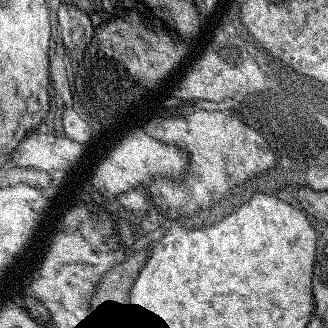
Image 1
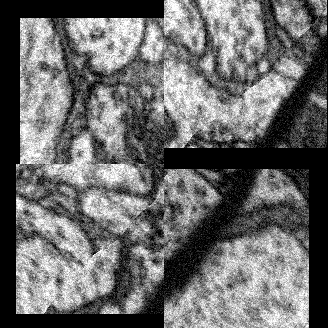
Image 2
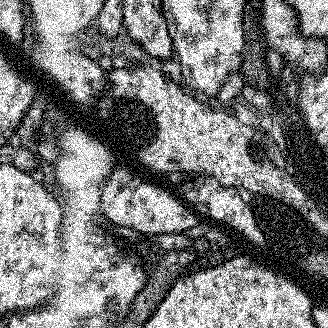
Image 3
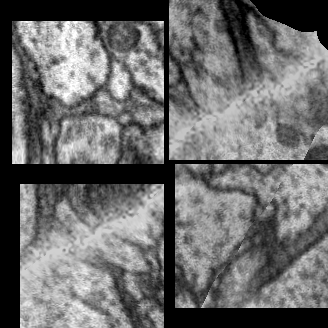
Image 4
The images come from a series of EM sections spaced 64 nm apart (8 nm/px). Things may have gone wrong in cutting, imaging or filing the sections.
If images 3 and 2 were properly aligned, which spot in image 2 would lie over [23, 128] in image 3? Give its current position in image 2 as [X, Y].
[40, 164]

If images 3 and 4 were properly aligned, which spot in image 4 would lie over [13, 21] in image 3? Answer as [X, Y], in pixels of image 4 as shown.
[16, 70]

